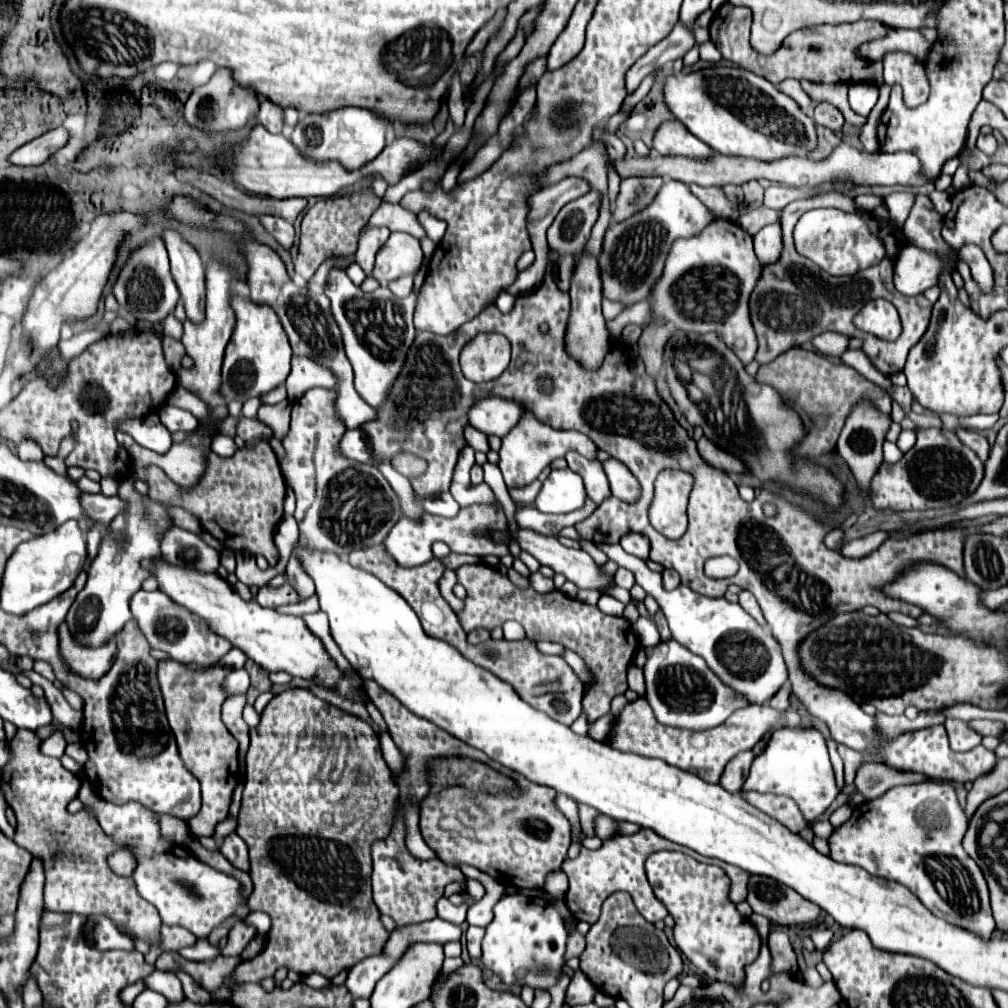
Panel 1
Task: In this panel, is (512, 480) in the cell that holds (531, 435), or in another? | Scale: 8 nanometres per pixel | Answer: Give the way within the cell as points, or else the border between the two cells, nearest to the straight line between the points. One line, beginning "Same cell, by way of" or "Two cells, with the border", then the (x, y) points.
Same cell, by way of (512, 467)

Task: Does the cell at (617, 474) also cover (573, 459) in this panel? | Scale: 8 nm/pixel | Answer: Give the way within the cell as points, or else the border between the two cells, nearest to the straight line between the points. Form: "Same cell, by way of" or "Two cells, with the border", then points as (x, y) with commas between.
Two cells, with the border (602, 462), (603, 469), (605, 470), (607, 479), (610, 483), (612, 496)

